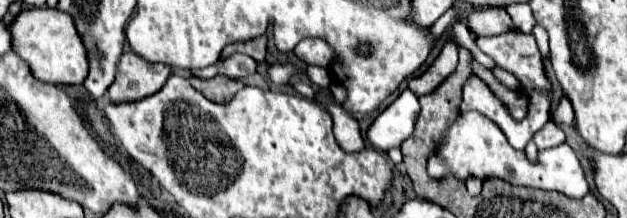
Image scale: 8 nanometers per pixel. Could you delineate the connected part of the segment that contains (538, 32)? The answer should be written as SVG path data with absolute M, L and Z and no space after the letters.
M537 24L532 30L532 34L536 39L542 57L544 59L548 58L550 50L549 50L549 38L546 30Z

